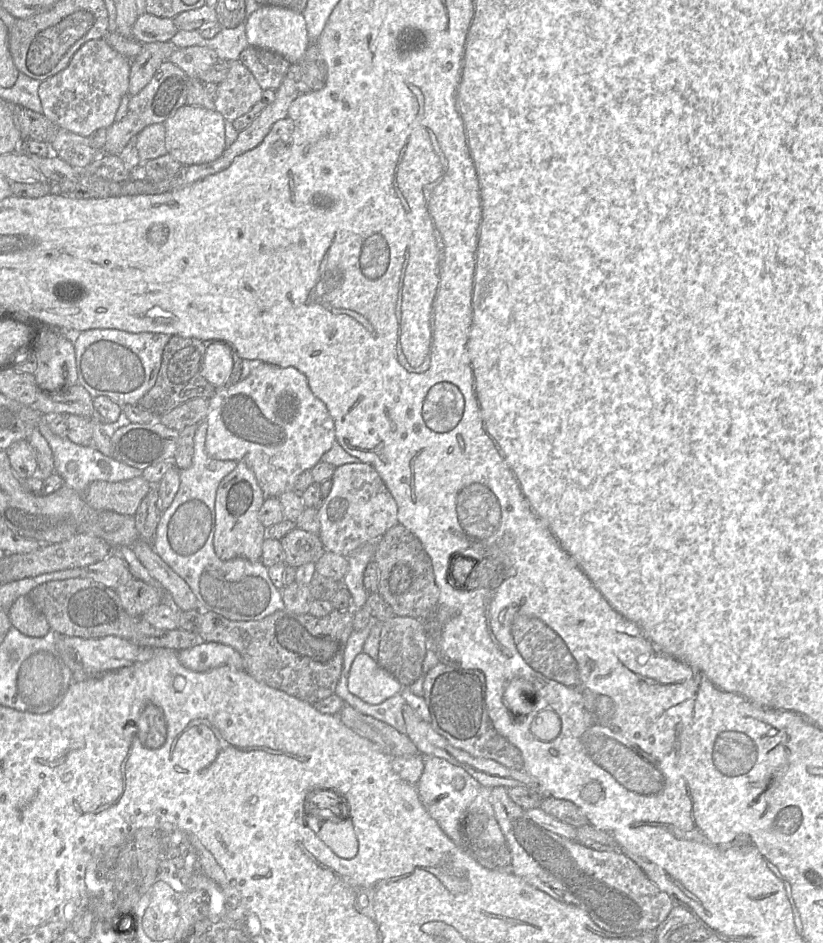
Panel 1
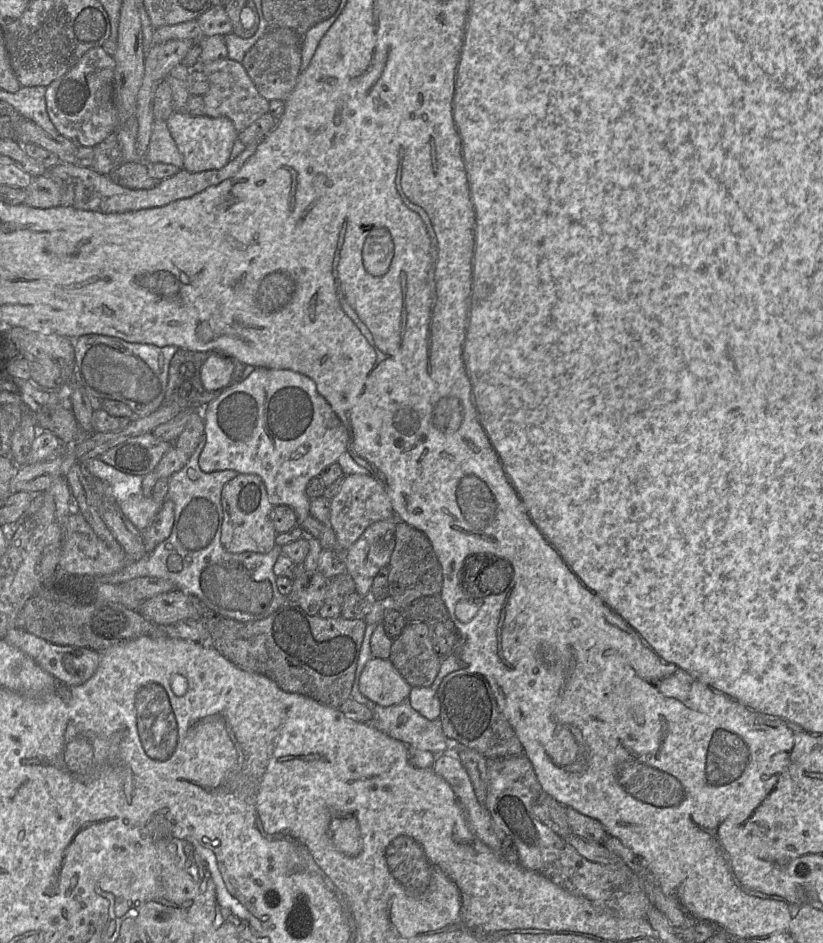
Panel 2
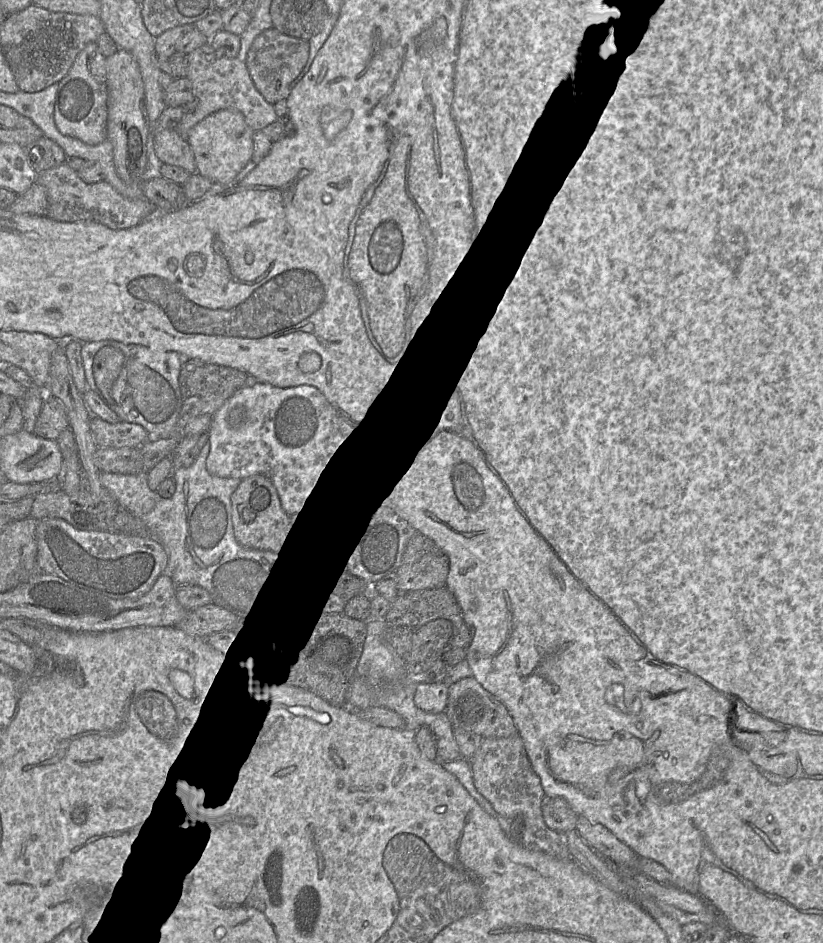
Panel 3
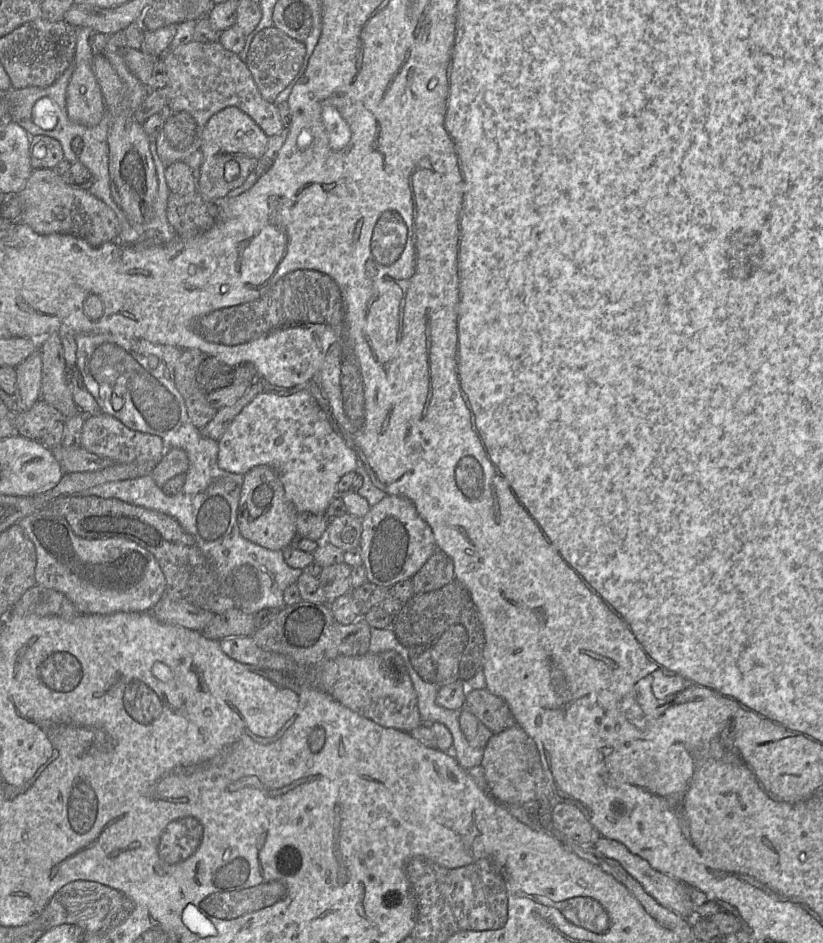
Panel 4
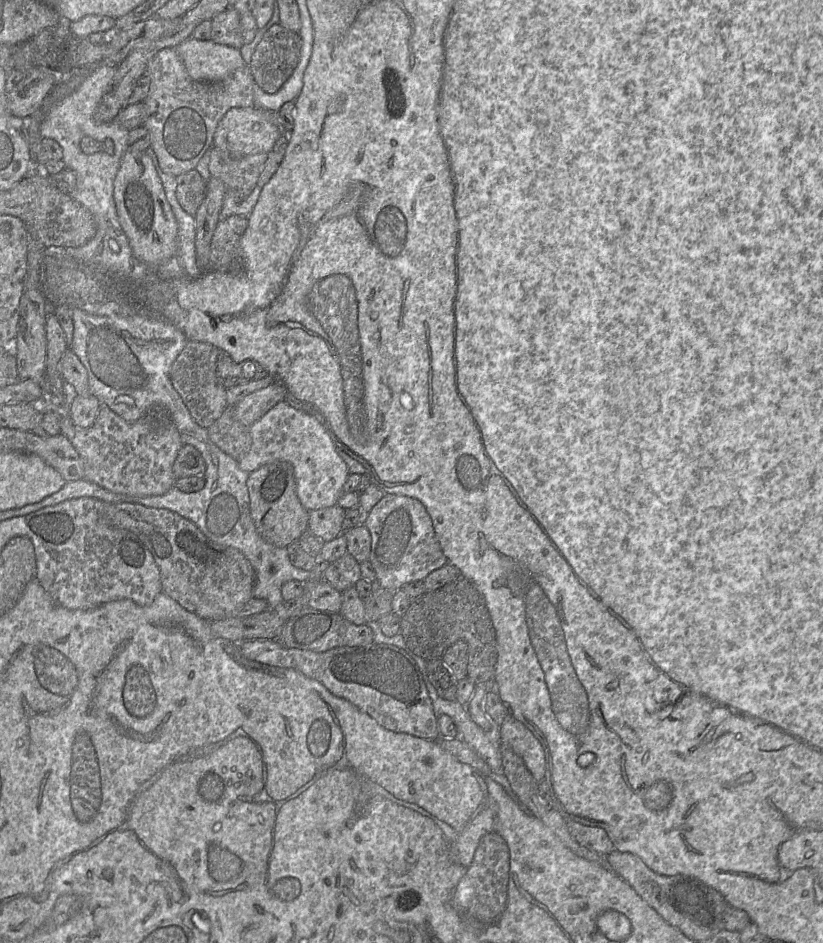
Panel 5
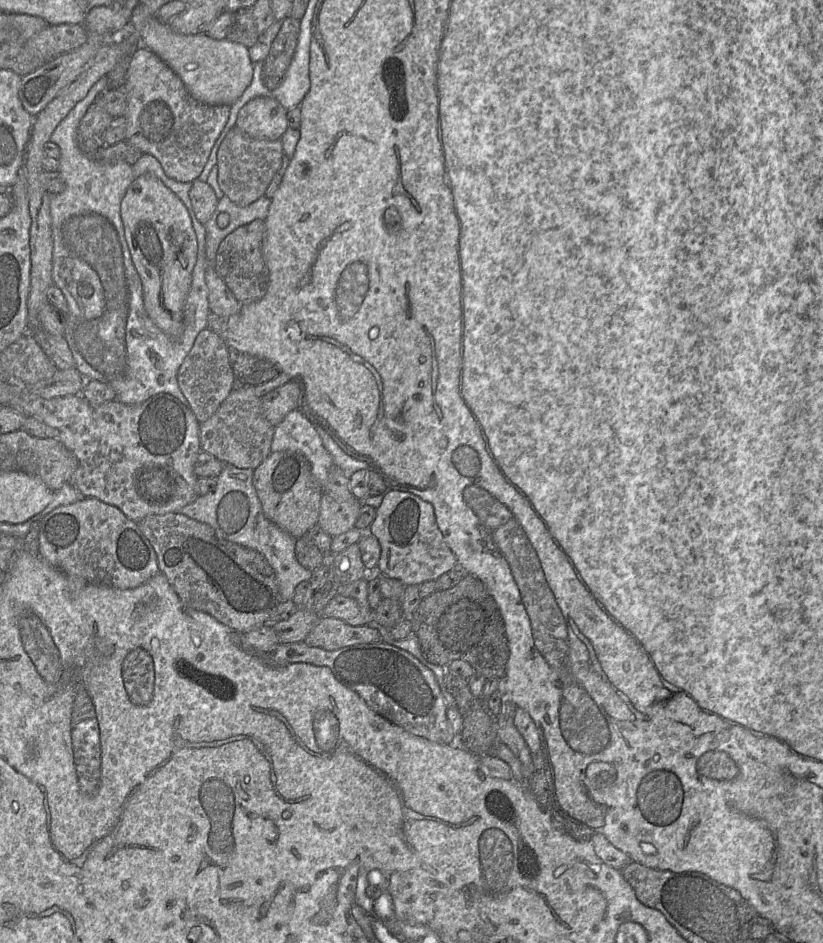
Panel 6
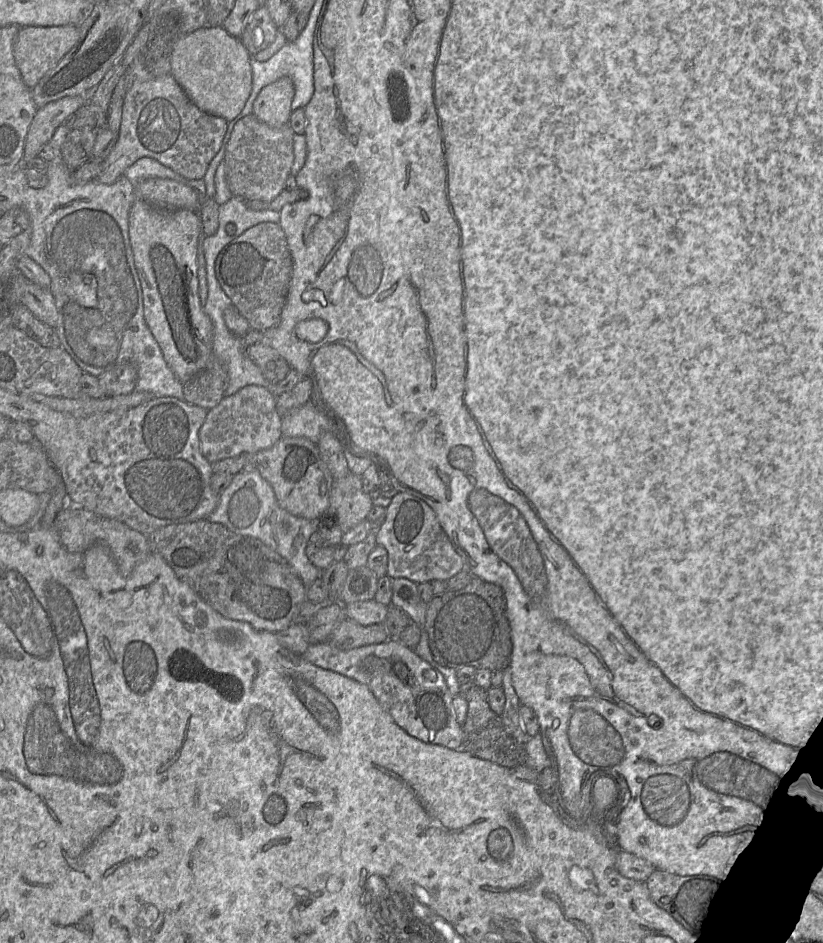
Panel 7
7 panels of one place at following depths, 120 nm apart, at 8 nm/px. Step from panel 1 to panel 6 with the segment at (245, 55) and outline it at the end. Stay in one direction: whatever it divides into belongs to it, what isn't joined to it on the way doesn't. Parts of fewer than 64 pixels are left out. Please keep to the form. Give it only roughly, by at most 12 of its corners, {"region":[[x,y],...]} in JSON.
{"region":[[287,17],[263,61],[277,88],[292,61],[301,20]]}

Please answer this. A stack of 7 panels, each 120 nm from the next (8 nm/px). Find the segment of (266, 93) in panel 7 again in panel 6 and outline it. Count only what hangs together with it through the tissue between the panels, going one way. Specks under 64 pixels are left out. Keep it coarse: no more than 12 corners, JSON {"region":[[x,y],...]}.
{"region":[[255,97],[235,126],[257,140],[280,140],[287,110],[274,98]]}

